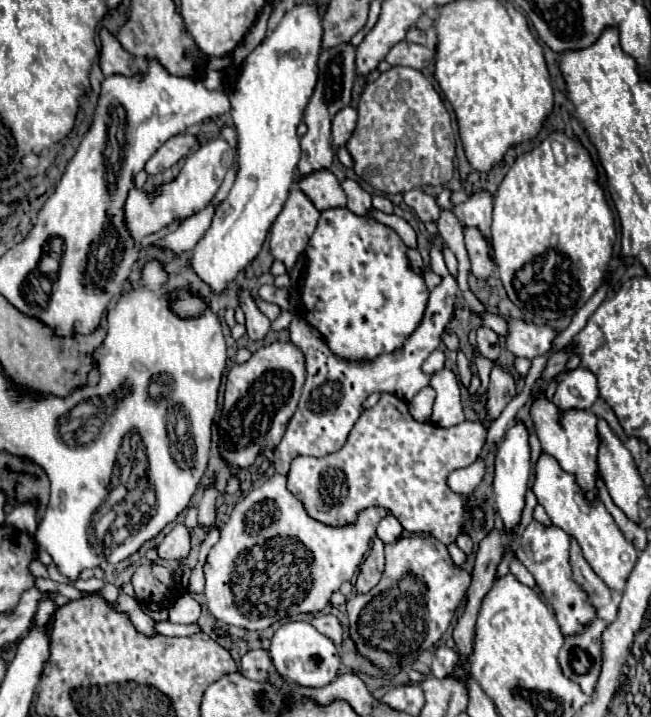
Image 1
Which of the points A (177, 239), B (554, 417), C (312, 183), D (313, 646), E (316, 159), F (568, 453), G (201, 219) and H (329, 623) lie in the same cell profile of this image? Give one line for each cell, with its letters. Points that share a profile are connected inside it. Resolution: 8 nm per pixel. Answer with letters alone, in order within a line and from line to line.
A G
B F
C
D
E
H

